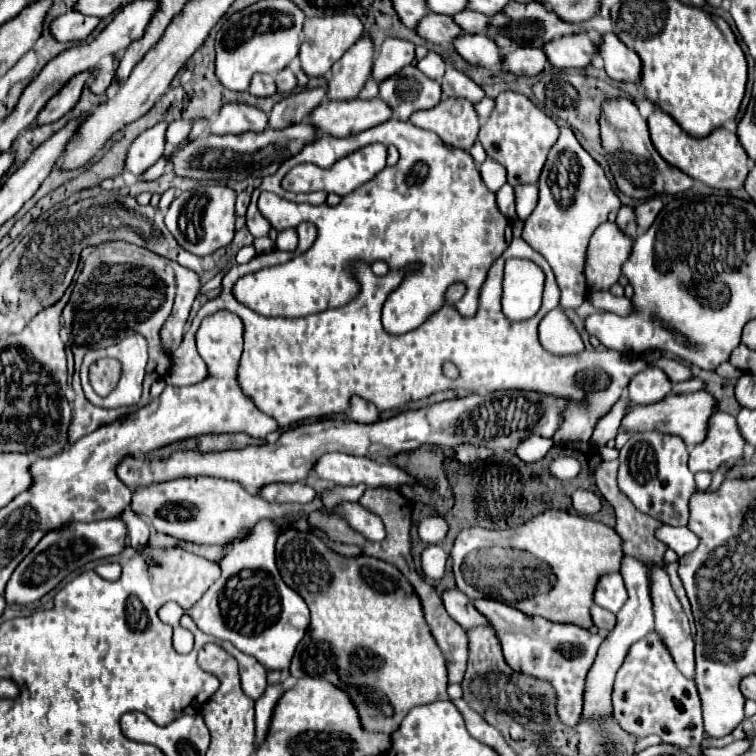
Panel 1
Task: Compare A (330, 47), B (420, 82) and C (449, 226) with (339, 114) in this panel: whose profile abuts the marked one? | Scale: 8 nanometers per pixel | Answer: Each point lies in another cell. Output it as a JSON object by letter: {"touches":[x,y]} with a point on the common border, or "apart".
{"A":"apart","B":{"touches":[388,104]},"C":{"touches":[361,131]}}

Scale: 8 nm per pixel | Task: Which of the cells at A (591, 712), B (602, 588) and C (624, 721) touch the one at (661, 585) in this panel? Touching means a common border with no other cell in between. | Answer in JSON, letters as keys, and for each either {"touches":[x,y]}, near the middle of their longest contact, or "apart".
{"A":{"touches":[650,596]},"B":"apart","C":{"touches":[672,655]}}

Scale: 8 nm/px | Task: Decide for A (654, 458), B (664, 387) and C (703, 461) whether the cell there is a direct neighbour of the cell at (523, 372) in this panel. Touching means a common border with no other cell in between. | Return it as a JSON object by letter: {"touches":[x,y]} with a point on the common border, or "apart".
{"A":"apart","B":{"touches":[634,375]},"C":"apart"}

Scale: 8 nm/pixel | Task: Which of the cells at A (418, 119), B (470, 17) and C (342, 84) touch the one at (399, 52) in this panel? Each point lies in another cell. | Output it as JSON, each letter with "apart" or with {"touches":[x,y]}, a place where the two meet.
{"A":"apart","B":"apart","C":{"touches":[371,64]}}

